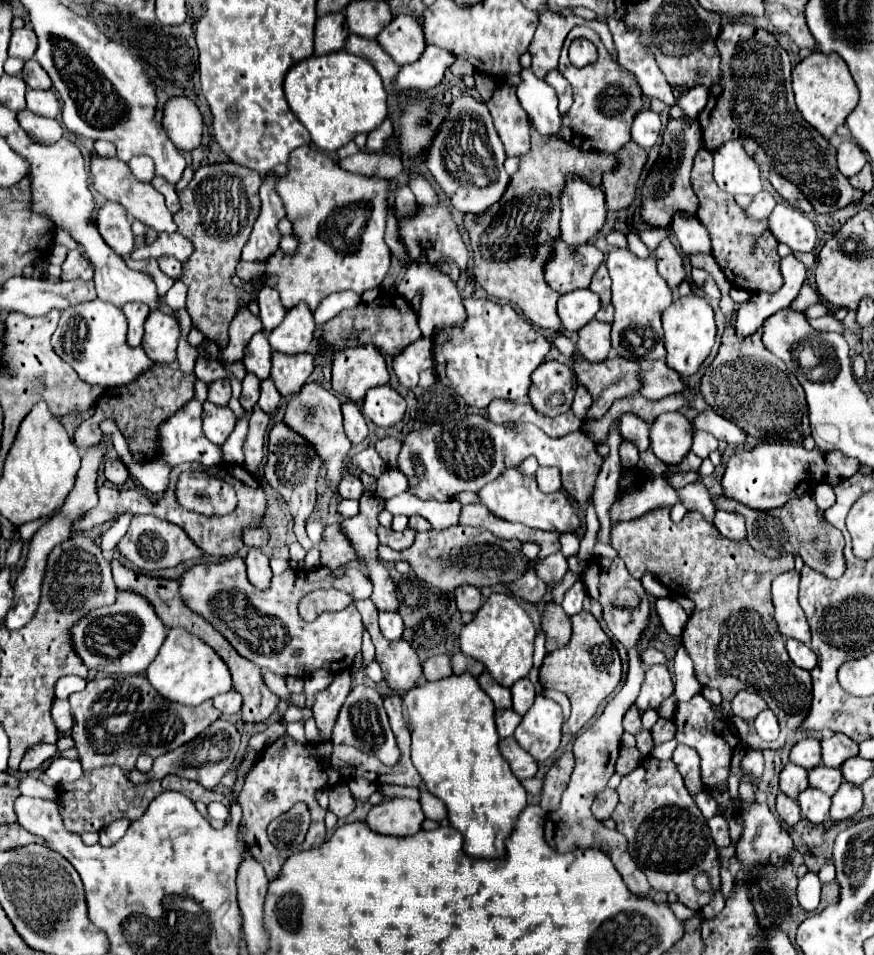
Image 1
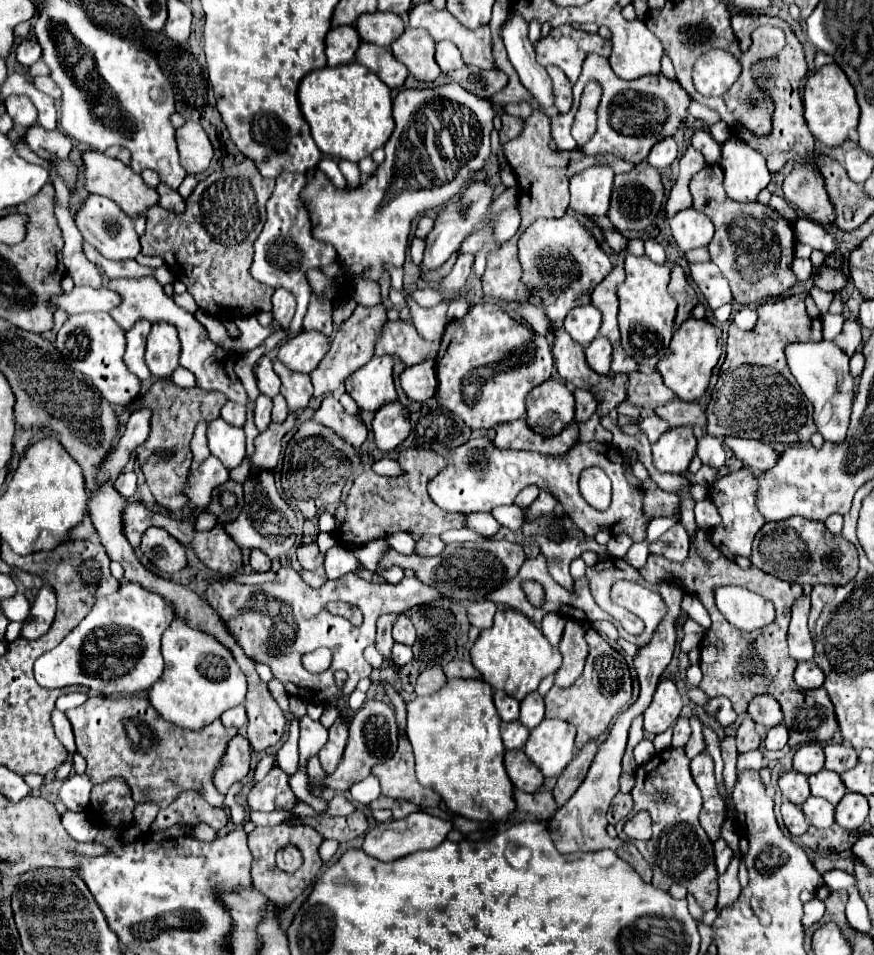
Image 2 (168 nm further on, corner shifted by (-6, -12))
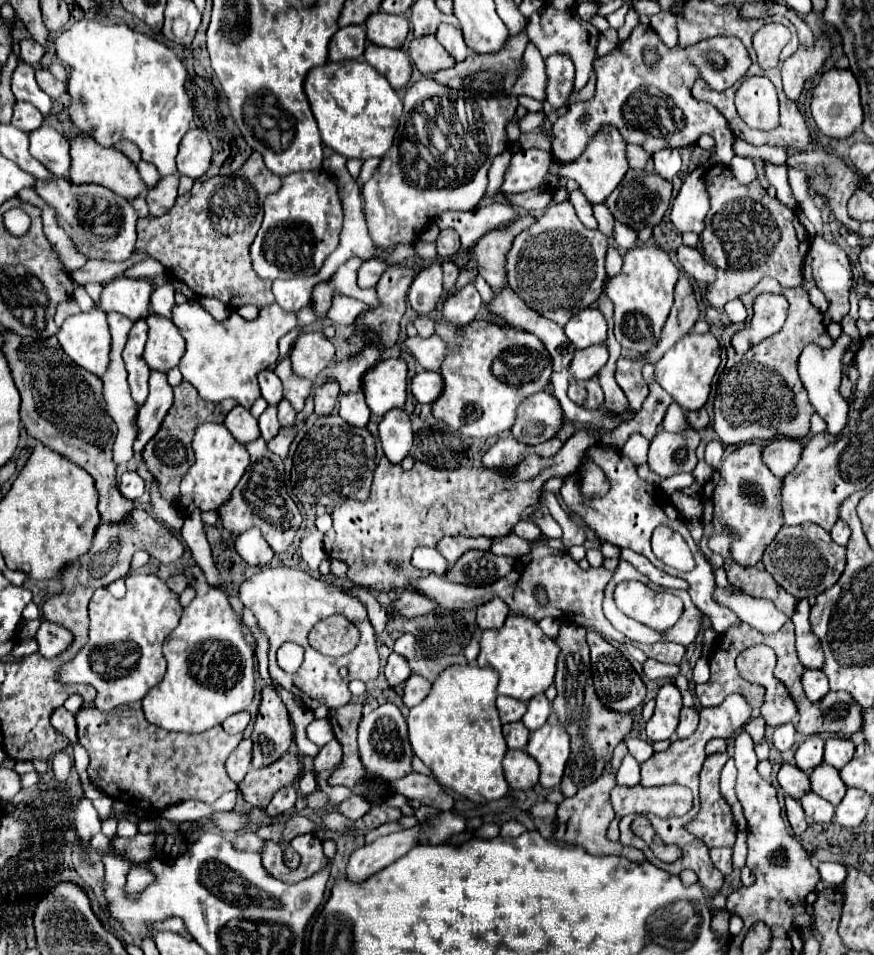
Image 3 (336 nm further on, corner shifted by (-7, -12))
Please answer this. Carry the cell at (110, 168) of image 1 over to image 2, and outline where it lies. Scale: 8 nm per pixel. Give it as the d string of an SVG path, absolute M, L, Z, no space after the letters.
M88 151L84 153L84 165L86 165L86 189L94 195L102 195L102 197L108 197L112 199L130 219L138 219L140 215L144 215L150 207L154 207L158 203L158 191L156 189L150 189L142 177L138 173L134 173L128 165L124 165L122 161L118 159L112 159L112 157L106 157L102 153L96 153L96 151Z

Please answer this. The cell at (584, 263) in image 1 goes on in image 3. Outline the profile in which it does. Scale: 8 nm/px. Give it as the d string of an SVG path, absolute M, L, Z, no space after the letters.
M569 201L549 205L537 221L521 231L507 253L507 285L539 315L565 325L571 317L587 309L603 293L605 253L609 237L599 229L587 229L575 215Z

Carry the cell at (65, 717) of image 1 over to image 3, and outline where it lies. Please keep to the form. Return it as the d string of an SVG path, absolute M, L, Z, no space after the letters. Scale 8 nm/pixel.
M59 707L51 713L51 723L53 727L63 733L73 745L77 743L77 723L75 723L75 717L65 709L65 707Z

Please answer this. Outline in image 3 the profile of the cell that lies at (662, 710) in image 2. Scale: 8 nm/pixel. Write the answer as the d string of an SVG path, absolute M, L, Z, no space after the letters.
M667 683L659 689L655 701L657 701L655 713L647 721L647 737L649 741L671 739L679 723L679 711L683 707L681 693L673 683Z

